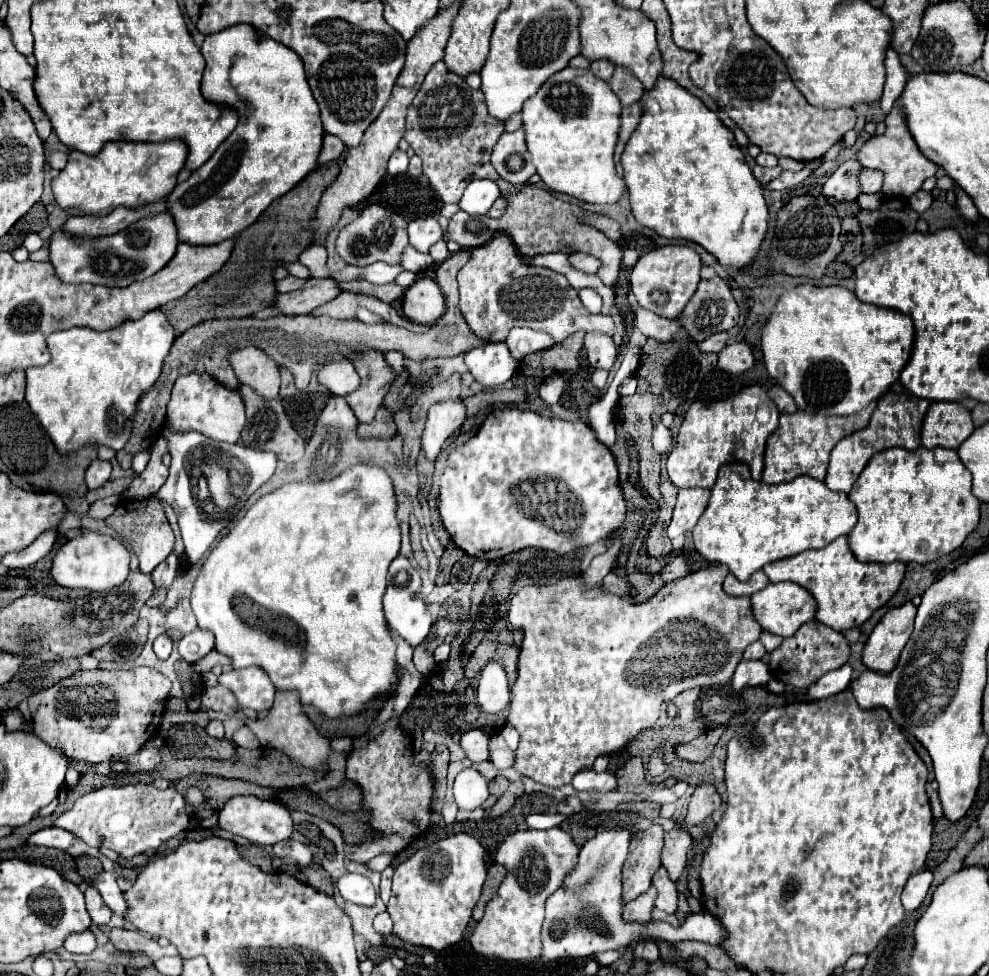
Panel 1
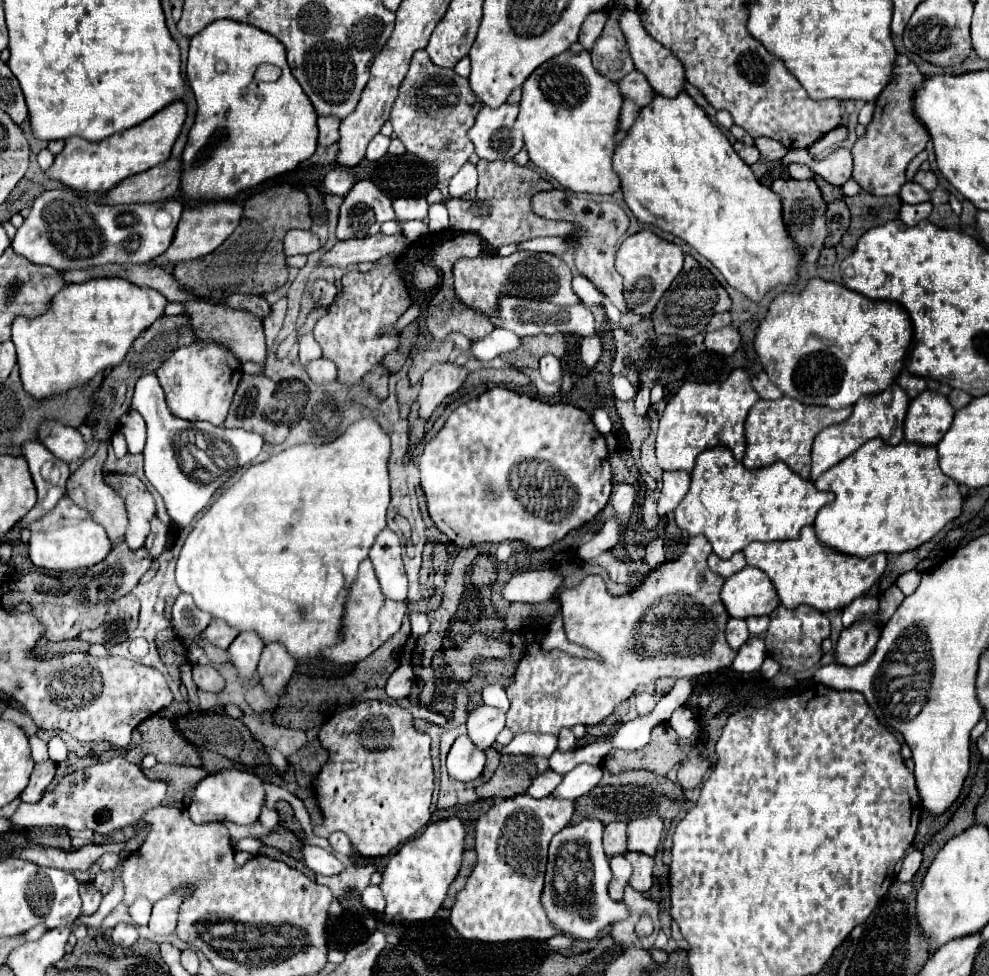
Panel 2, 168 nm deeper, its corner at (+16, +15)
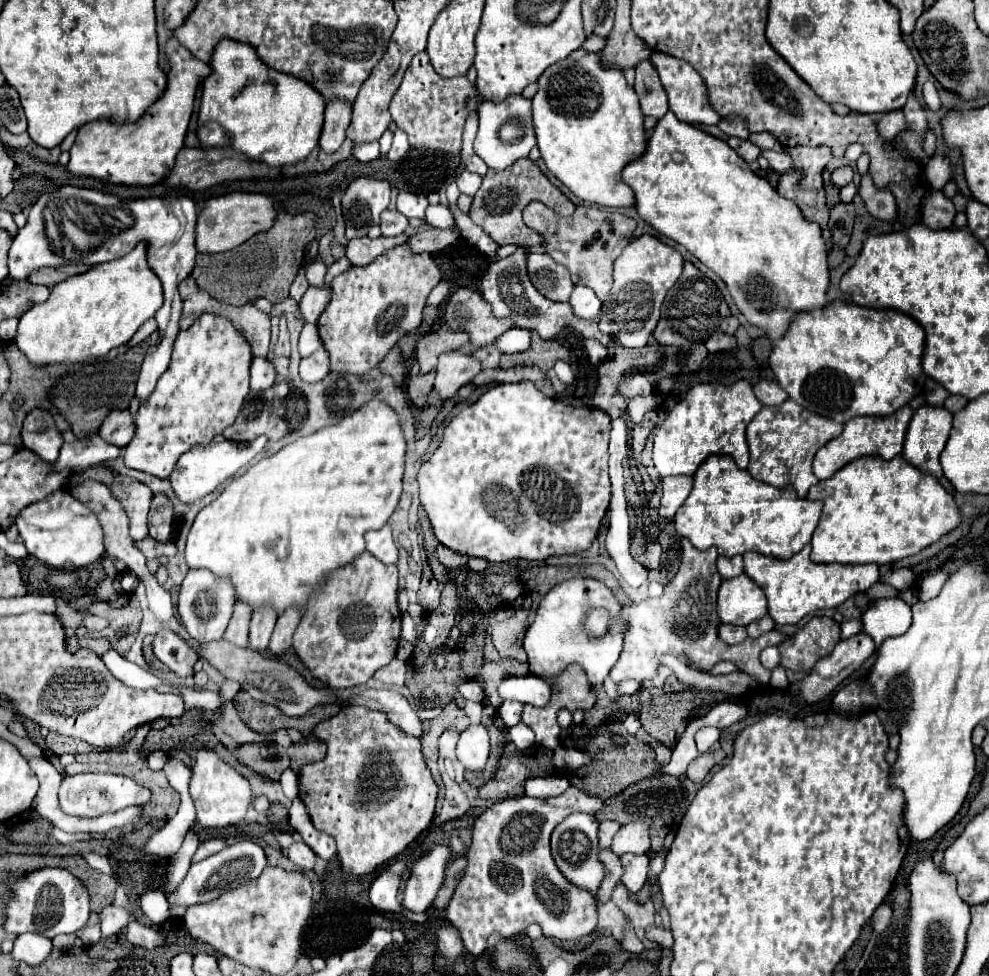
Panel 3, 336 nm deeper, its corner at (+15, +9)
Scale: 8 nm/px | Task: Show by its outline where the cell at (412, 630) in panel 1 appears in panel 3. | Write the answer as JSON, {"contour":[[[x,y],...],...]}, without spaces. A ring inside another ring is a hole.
{"contour":[[[383,526],[381,530],[373,530],[369,534],[365,534],[365,542],[367,542],[367,550],[383,564],[397,564],[399,560],[399,550],[393,542],[391,536],[391,528]]]}

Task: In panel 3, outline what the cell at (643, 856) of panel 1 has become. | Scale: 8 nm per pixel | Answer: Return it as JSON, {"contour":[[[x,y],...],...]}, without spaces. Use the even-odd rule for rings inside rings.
{"contour":[[[601,822],[599,824],[599,844],[601,848],[611,848],[611,842],[615,838],[615,834],[619,832],[621,824],[617,822]]]}

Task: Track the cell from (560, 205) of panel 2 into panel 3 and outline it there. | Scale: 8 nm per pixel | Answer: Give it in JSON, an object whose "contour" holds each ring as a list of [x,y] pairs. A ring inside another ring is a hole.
{"contour":[[[531,202],[523,210],[523,220],[533,230],[545,236],[547,254],[563,266],[569,268],[573,284],[589,286],[601,302],[611,300],[611,284],[613,284],[613,262],[623,252],[627,242],[633,238],[635,220],[621,212],[605,212],[599,208],[591,208],[589,204],[579,204],[575,212],[565,218],[547,208],[541,202]]]}

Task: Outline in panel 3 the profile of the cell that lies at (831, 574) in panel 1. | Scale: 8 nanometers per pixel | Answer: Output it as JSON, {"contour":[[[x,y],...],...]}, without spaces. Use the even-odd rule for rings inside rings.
{"contour":[[[807,544],[793,558],[781,560],[759,552],[745,552],[745,574],[763,588],[769,602],[769,616],[777,624],[797,624],[803,616],[815,610],[827,610],[841,606],[849,596],[867,590],[879,580],[877,564],[855,564],[855,566],[833,566],[817,564],[809,558],[811,546]]]}

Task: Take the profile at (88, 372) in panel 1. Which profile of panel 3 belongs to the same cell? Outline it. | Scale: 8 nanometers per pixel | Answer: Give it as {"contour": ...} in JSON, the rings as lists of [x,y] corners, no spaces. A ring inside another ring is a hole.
{"contour":[[[135,246],[125,258],[99,264],[85,274],[67,278],[51,290],[51,296],[27,310],[19,318],[19,328],[15,334],[17,348],[29,358],[33,366],[53,366],[53,364],[79,364],[89,360],[99,360],[109,354],[109,350],[127,344],[137,330],[157,314],[163,306],[163,288],[159,278],[149,270],[145,262],[145,246]]]}

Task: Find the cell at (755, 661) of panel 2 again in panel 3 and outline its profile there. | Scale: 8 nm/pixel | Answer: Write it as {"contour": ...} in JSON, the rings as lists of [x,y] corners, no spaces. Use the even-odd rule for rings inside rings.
{"contour":[[[767,646],[765,650],[761,650],[761,656],[759,656],[761,664],[769,670],[773,670],[777,664],[779,664],[779,650],[775,646]]]}

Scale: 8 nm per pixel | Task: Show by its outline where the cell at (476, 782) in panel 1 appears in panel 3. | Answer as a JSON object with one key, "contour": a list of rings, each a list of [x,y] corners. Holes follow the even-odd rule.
{"contour":[[[483,724],[469,726],[457,742],[457,760],[465,770],[481,772],[489,758],[489,736]]]}

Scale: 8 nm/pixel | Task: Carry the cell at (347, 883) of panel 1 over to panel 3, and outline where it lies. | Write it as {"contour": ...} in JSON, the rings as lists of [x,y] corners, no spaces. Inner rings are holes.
{"contour":[[[295,842],[287,848],[287,856],[293,864],[297,864],[299,868],[303,870],[313,870],[315,868],[315,860],[317,860],[317,854],[305,844],[305,842]]]}

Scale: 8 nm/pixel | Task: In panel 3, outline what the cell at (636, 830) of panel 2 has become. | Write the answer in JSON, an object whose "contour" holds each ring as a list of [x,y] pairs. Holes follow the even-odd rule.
{"contour":[[[631,822],[621,826],[617,832],[617,838],[613,840],[611,850],[617,856],[623,856],[627,852],[633,854],[649,854],[651,852],[651,830],[643,822]]]}

